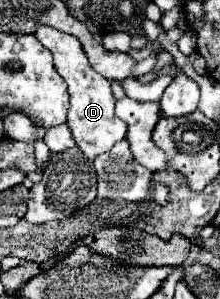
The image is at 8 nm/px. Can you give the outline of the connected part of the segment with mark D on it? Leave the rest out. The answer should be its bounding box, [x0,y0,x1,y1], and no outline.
[36,26,126,160]

